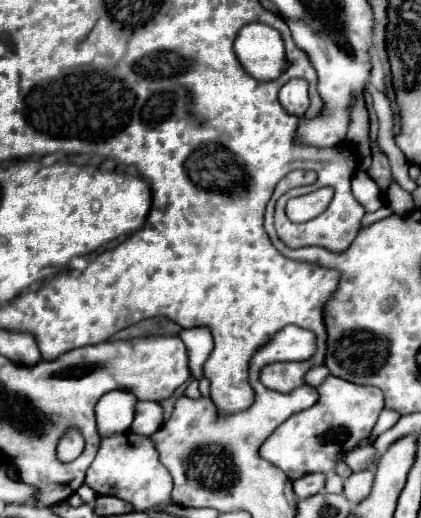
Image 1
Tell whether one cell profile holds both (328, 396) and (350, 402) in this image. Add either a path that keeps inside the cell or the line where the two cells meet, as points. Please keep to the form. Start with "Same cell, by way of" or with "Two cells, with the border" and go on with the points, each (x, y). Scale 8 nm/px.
Same cell, by way of (339, 404)

